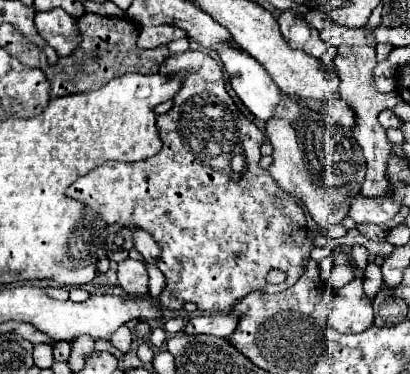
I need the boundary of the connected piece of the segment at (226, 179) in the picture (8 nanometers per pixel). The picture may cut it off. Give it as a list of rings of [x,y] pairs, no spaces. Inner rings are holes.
[[[186,50],[182,54],[170,54],[162,62],[160,74],[182,76],[172,110],[158,116],[162,150],[134,164],[106,162],[90,170],[88,176],[80,176],[66,194],[92,208],[108,226],[140,226],[152,234],[160,246],[156,266],[166,278],[166,286],[158,296],[162,308],[180,310],[184,302],[194,302],[204,312],[228,312],[254,290],[268,294],[284,292],[302,276],[314,244],[302,206],[286,190],[278,188],[268,170],[260,168],[260,136],[264,134],[236,108],[226,92],[220,64],[206,52]],[[274,268],[286,272],[284,282],[270,284],[266,280],[266,274]]]

